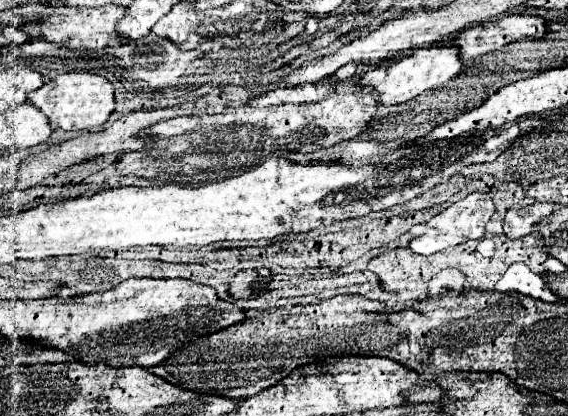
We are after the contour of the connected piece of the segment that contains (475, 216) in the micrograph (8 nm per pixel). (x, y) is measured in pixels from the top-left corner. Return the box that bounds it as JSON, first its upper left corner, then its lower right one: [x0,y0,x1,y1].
[409,191,495,255]

